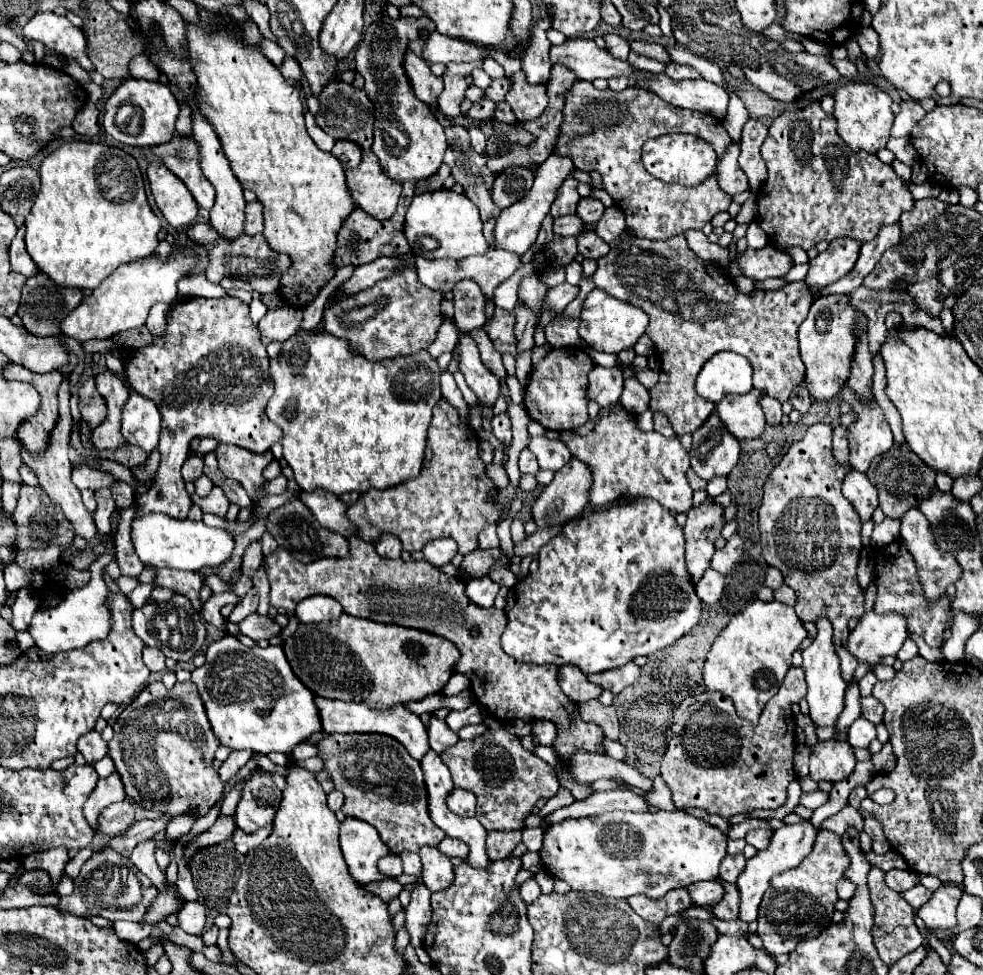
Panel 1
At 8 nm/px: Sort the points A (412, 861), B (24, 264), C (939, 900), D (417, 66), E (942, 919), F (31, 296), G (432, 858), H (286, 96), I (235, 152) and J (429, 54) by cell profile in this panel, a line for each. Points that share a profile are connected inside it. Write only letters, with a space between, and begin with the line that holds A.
A
B
C E
D
F
G
H I
J

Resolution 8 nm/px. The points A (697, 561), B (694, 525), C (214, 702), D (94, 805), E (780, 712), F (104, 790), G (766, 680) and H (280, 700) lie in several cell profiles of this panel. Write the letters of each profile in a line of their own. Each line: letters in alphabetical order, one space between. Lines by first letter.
A B
C H
D F
E
G

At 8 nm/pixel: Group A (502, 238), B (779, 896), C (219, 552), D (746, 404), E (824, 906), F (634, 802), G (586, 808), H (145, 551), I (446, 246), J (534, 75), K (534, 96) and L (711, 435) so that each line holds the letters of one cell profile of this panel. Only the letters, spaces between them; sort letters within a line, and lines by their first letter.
A
B E
C H
D
F G
I
J
K
L

